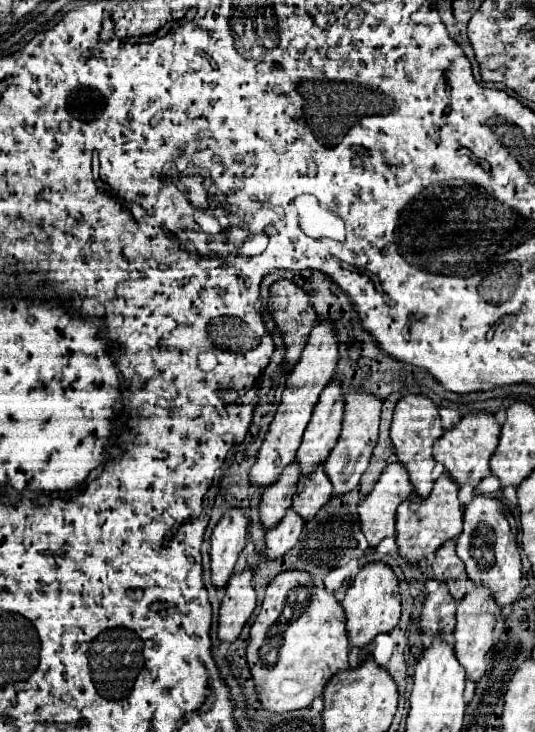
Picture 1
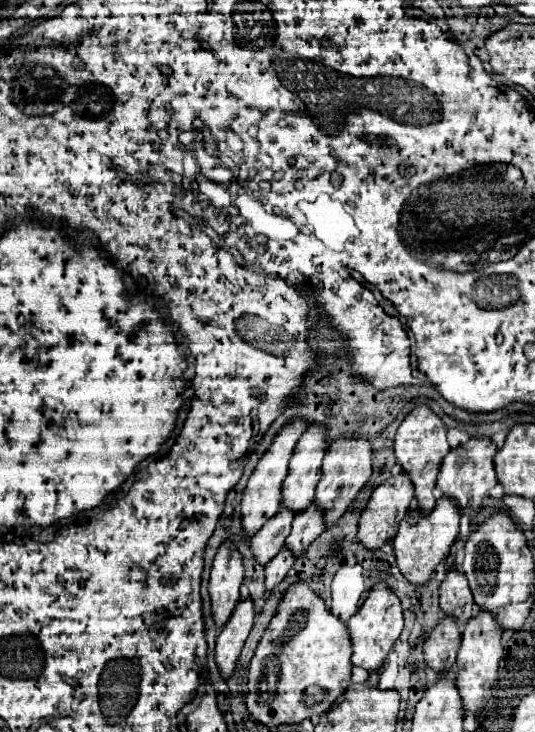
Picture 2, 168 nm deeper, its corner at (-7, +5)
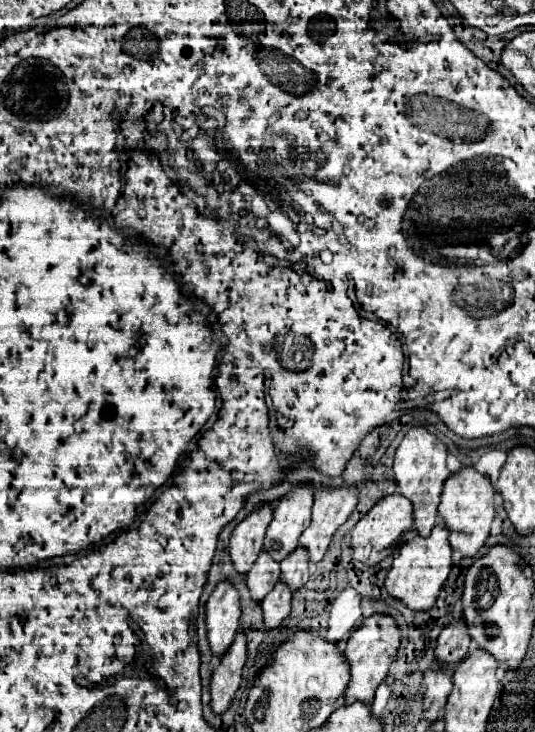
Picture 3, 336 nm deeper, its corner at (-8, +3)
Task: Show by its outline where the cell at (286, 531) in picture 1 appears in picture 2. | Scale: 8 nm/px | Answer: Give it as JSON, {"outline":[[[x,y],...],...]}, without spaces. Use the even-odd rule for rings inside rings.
{"outline":[[[282,549],[278,557],[266,565],[266,593],[272,593],[276,589],[276,585],[288,575],[292,565],[294,565],[294,557],[292,553],[288,553],[288,549]]]}

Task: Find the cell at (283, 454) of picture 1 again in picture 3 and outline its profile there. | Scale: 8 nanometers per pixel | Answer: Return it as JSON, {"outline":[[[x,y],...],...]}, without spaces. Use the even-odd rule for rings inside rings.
{"outline":[[[261,503],[249,517],[245,517],[231,533],[231,561],[237,571],[247,573],[263,549],[265,531],[273,519],[273,505]]]}

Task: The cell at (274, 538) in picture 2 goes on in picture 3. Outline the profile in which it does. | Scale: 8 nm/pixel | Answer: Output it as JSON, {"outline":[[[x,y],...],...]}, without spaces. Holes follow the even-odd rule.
{"outline":[[[261,551],[257,563],[253,563],[247,575],[247,585],[251,589],[253,599],[261,601],[273,589],[277,579],[279,579],[279,563],[275,559],[269,559],[267,551]]]}

